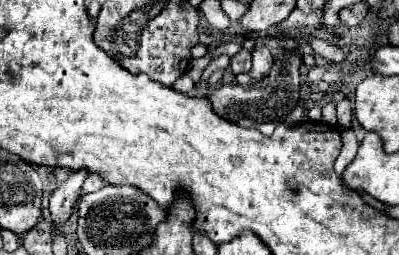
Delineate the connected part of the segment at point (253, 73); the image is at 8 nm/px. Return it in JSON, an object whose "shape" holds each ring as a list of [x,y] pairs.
{"shape":[[[254,46],[254,50],[252,50],[252,70],[248,74],[238,74],[236,82],[240,86],[254,84],[254,80],[260,80],[264,74],[270,72],[272,62],[274,62],[274,58],[272,58],[272,54],[266,46]]]}

